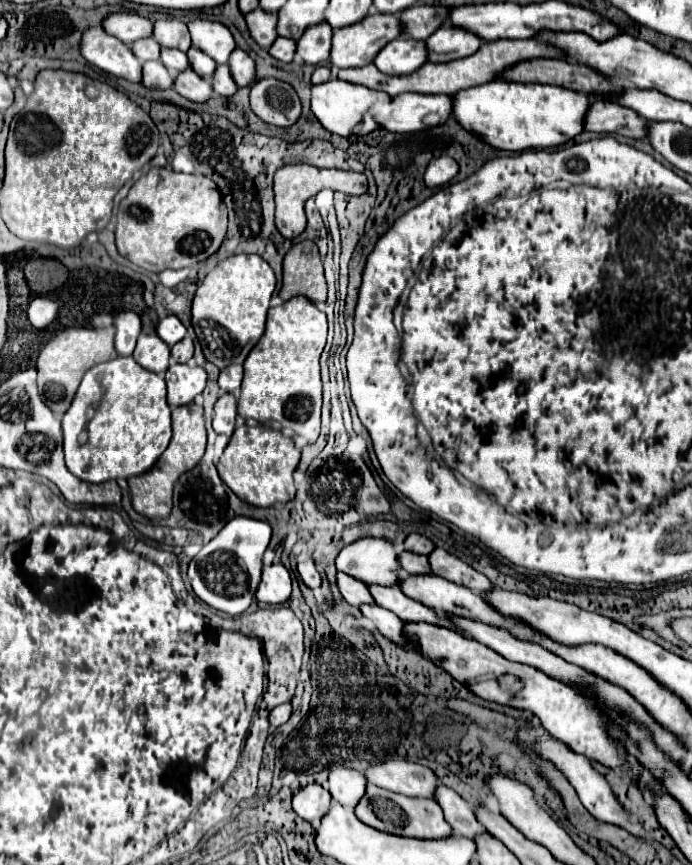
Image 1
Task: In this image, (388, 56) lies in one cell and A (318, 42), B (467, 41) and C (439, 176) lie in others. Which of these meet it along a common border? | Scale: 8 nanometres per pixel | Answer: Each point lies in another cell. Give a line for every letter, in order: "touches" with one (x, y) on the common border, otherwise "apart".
A: apart
B: touches (427, 50)
C: apart

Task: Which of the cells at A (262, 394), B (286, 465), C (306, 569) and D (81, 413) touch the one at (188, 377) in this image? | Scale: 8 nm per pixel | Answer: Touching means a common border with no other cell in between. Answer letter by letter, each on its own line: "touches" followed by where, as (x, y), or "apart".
A: apart
B: apart
C: apart
D: touches (165, 392)

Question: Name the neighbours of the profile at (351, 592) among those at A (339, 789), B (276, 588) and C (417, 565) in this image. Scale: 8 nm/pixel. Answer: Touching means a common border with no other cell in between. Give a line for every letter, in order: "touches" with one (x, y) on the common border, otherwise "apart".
A: apart
B: apart
C: apart

